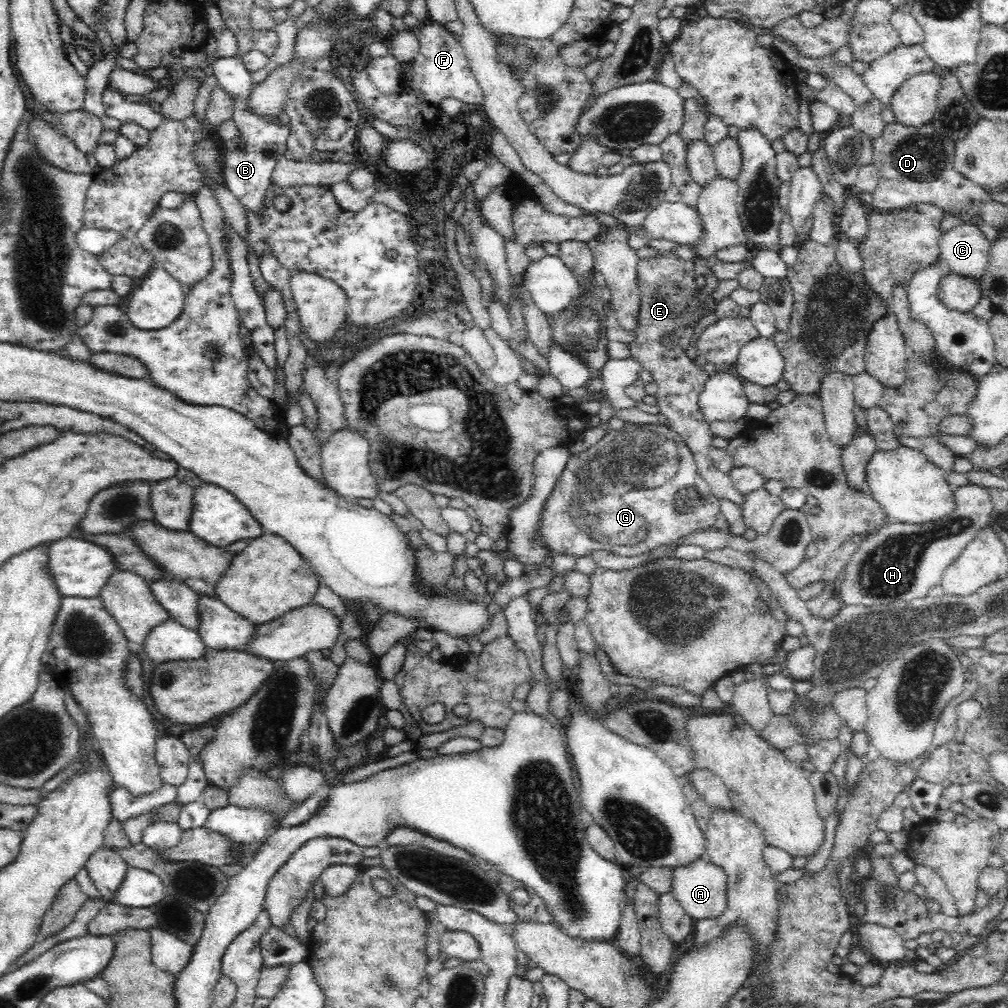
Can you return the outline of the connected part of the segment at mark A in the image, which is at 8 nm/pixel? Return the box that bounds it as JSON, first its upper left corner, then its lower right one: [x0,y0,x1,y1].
[671,859,727,921]

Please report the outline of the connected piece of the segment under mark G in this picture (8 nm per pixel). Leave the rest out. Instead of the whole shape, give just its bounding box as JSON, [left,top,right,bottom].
[535,423,720,558]

